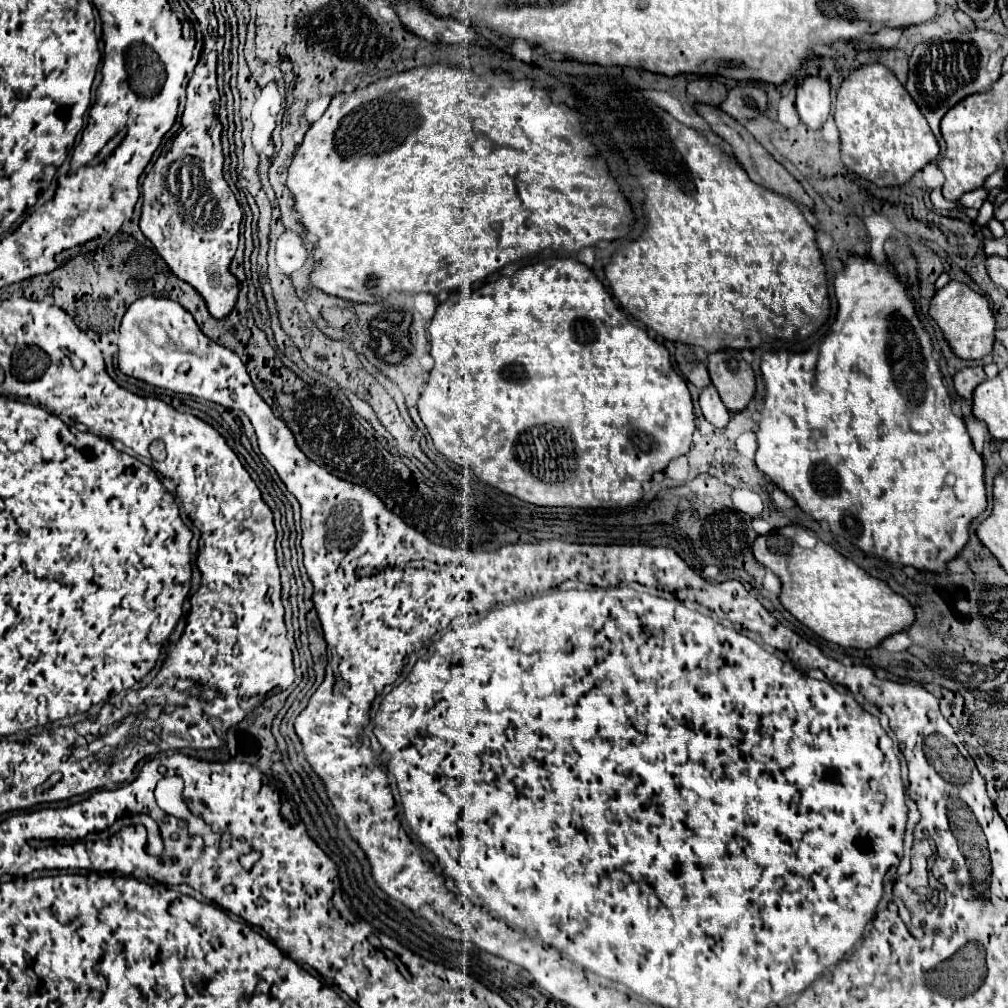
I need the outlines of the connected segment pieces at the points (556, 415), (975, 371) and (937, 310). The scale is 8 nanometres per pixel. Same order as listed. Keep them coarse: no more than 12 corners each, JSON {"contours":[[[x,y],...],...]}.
{"contours":[[[547,258],[429,324],[433,446],[537,506],[689,452],[669,352]],[[983,366],[963,368],[953,376],[959,396],[971,398],[985,380]],[[951,280],[929,314],[963,360],[993,350],[985,296]]]}

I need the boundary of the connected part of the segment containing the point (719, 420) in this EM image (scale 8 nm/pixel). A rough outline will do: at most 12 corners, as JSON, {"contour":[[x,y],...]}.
{"contour":[[713,384],[699,394],[703,416],[717,428],[727,426],[729,410]]}

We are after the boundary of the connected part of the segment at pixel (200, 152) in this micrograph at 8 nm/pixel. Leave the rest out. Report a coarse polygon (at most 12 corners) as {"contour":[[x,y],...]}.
{"contour":[[217,58],[143,180],[141,232],[215,318],[243,212],[223,180]]}

